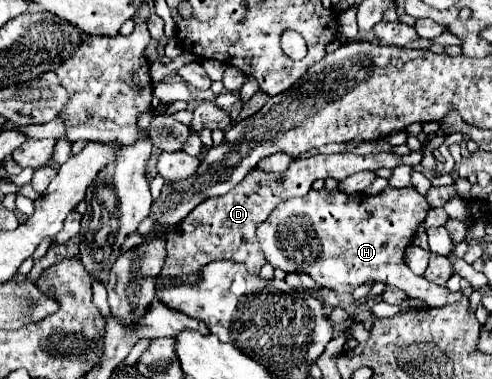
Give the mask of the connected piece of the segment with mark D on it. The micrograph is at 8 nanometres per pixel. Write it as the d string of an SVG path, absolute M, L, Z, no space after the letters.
M412 151L408 155L396 155L396 153L378 153L378 155L354 155L354 153L334 153L334 155L314 155L310 159L294 159L294 163L284 173L264 173L264 171L250 171L246 179L236 185L230 193L222 197L212 197L196 205L188 217L166 237L166 261L160 271L164 277L172 275L190 275L196 273L200 267L212 263L218 259L244 263L246 269L252 275L258 275L266 259L262 257L262 249L256 239L256 227L286 199L302 197L310 191L312 183L316 179L328 179L334 177L342 181L344 177L350 177L364 169L396 169L398 165L410 165L416 167L422 163L424 153Z

